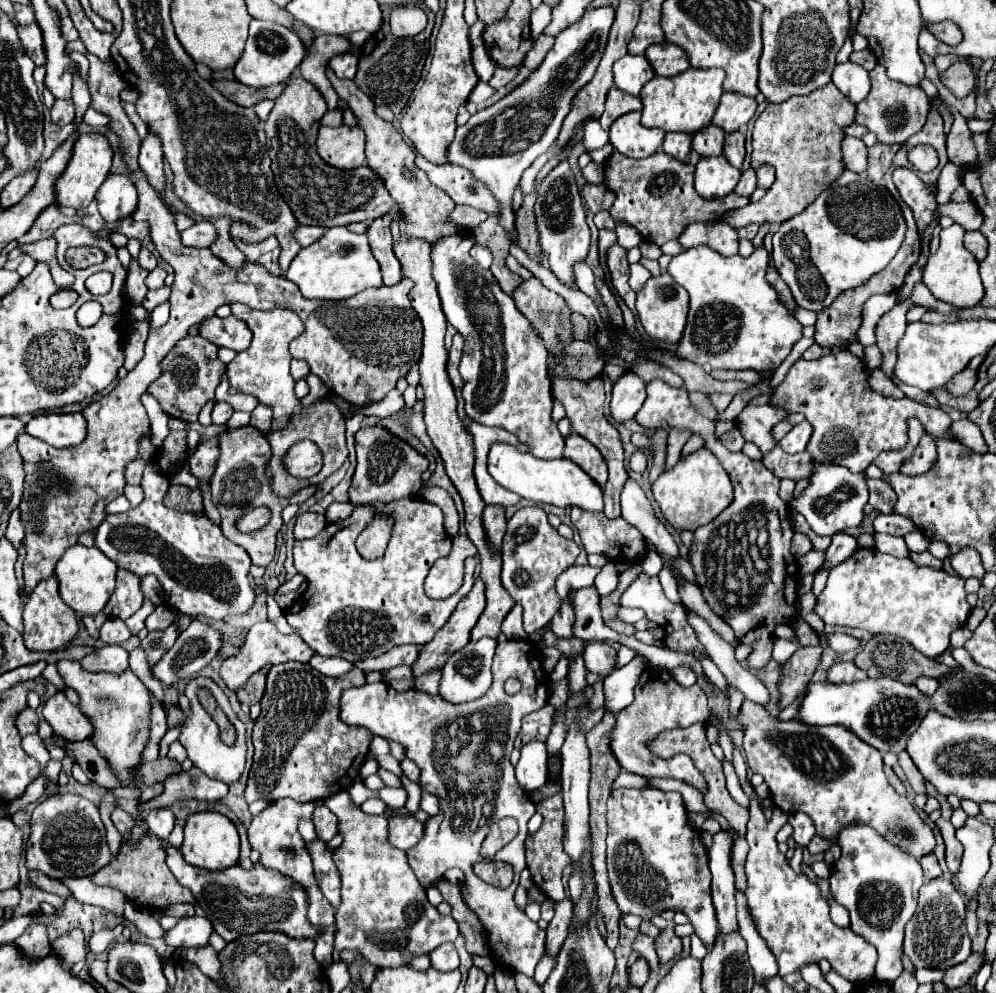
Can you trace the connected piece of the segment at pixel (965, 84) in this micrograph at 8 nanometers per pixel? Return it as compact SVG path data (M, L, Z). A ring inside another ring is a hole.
M955 62L951 64L945 72L939 74L941 82L957 96L957 98L967 98L975 90L975 76L965 62Z

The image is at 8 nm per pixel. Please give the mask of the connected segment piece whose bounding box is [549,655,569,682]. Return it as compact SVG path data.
M561 655L561 658L559 659L557 666L555 667L555 670L553 670L553 672L549 674L550 680L556 682L563 679L568 672L568 663L569 661L565 657L565 655Z

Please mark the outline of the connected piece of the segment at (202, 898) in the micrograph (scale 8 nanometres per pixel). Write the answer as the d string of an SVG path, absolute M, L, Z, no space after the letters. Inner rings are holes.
M165 842L165 850L167 850L167 866L171 868L173 876L179 880L181 886L193 892L205 916L211 920L213 930L221 938L225 938L225 942L231 942L245 934L255 934L259 930L261 932L283 932L291 938L315 940L317 942L315 960L323 968L331 964L331 952L333 952L335 930L337 930L335 922L327 928L317 928L317 926L313 928L313 924L307 920L307 894L301 884L261 864L255 864L251 870L233 866L221 872L209 872L209 870L201 870L197 866L187 864L183 860L183 854L177 848L169 846L167 842Z

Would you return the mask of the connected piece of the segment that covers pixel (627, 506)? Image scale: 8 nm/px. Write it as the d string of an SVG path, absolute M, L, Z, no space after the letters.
M631 476L627 478L621 492L621 518L627 520L631 526L635 526L653 544L653 550L661 556L663 566L673 572L677 586L681 586L685 578L675 568L675 560L679 558L679 548L673 536L667 532L665 524L655 516L651 502L643 494L641 486Z

